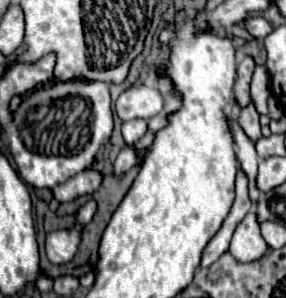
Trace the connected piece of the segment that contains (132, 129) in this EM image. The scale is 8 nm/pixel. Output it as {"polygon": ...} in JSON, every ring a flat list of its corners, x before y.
{"polygon":[[132,119,132,121,126,121,122,125,122,135,124,135,124,141,128,145,136,143,144,133,146,133,146,121,144,119]]}

